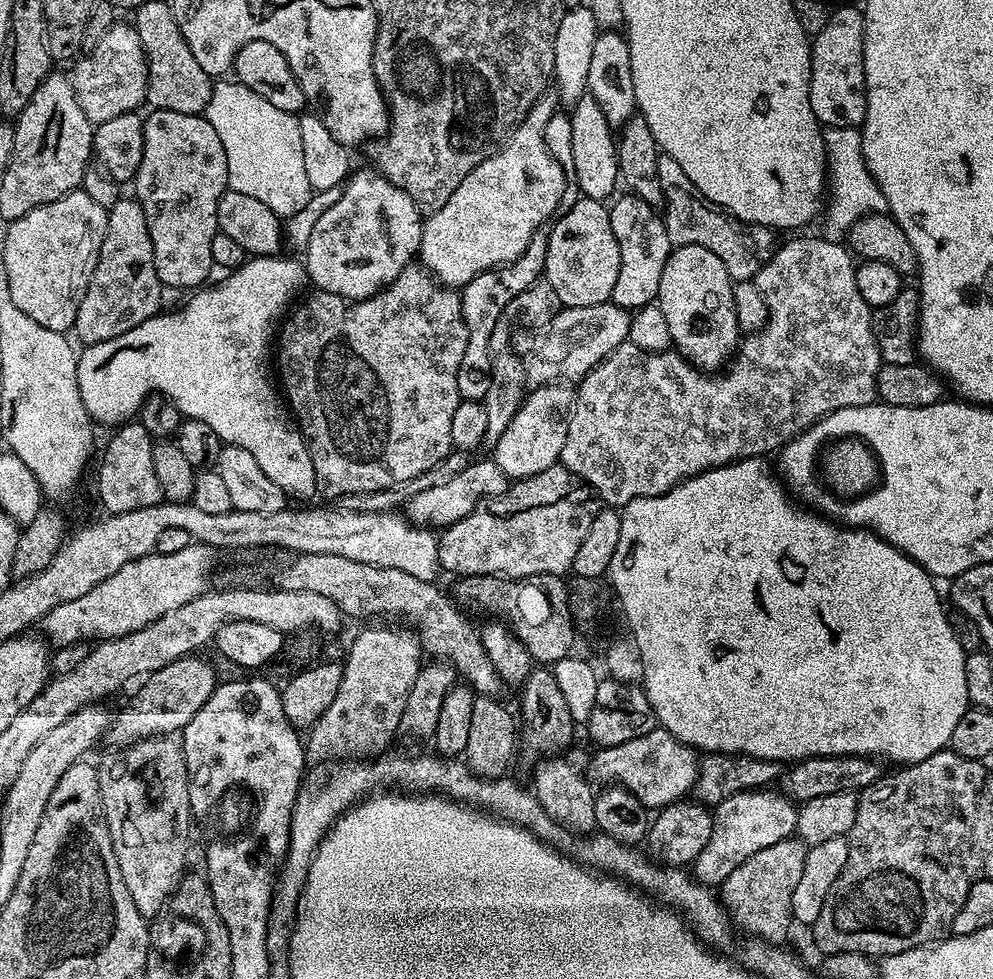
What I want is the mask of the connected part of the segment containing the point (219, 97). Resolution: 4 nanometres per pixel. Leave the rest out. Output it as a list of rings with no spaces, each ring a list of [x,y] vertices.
[[[217,83],[213,87],[206,109],[210,126],[218,130],[218,138],[222,138],[226,150],[229,189],[258,198],[276,216],[296,216],[314,196],[302,159],[300,121],[293,113],[270,106],[266,98],[254,94],[245,84],[231,83]]]

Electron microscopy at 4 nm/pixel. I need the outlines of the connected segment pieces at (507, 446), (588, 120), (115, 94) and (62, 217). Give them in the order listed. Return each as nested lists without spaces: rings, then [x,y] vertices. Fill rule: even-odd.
[[[564,382],[539,385],[525,395],[510,426],[506,426],[494,449],[498,470],[502,470],[509,481],[525,480],[527,476],[542,474],[542,470],[558,463],[566,442],[568,413],[572,411],[573,403],[573,389]]]
[[[581,96],[578,103],[571,105],[570,112],[572,121],[568,124],[568,144],[572,147],[571,175],[578,182],[581,197],[607,201],[613,195],[611,192],[615,190],[616,180],[618,184],[620,176],[620,163],[616,161],[617,137],[606,122],[606,114],[602,114],[598,102],[594,102],[592,96]]]
[[[113,23],[95,42],[97,44],[89,56],[81,55],[71,65],[70,79],[76,91],[78,106],[82,106],[82,114],[86,114],[86,118],[97,126],[118,115],[136,112],[140,108],[139,104],[145,103],[148,95],[148,57],[131,23]]]
[[[77,190],[22,214],[22,218],[11,221],[5,227],[8,229],[4,232],[2,262],[6,266],[6,282],[14,306],[18,306],[18,310],[22,310],[26,318],[34,318],[34,322],[38,322],[38,326],[46,330],[67,333],[75,329],[78,306],[82,302],[84,291],[92,283],[96,263],[100,260],[107,221],[108,209],[98,206],[98,202],[90,198],[90,194]]]

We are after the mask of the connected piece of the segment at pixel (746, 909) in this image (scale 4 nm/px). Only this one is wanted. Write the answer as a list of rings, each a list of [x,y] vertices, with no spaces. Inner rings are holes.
[[[789,838],[774,843],[747,858],[740,866],[719,885],[725,892],[733,915],[740,923],[763,932],[773,946],[780,946],[794,928],[792,918],[792,899],[794,886],[798,886],[798,874],[802,874],[802,866],[806,863],[809,845],[799,838]]]

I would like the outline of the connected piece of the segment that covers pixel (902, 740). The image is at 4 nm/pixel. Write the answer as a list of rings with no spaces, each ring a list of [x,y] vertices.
[[[760,458],[735,460],[733,464],[723,464],[721,468],[711,468],[705,472],[699,472],[697,476],[692,476],[689,480],[682,481],[681,484],[675,484],[670,491],[663,492],[660,496],[643,496],[632,500],[623,505],[620,512],[622,538],[618,542],[618,550],[614,550],[614,558],[610,562],[606,576],[610,581],[610,588],[615,599],[616,596],[620,599],[620,608],[624,611],[629,626],[632,627],[631,639],[635,640],[638,650],[642,654],[642,666],[644,667],[642,687],[644,693],[650,698],[650,706],[654,710],[659,727],[667,730],[682,743],[689,744],[704,754],[709,752],[744,752],[747,756],[756,756],[760,760],[775,760],[777,762],[799,762],[808,756],[870,756],[884,762],[893,760],[893,765],[903,766],[922,762],[922,758],[930,758],[930,754],[947,749],[958,718],[962,718],[962,714],[970,705],[966,694],[966,666],[964,665],[966,654],[954,634],[952,623],[948,620],[946,607],[944,608],[939,594],[936,593],[937,581],[918,562],[911,560],[905,552],[898,551],[893,544],[883,540],[875,532],[867,528],[841,526],[807,507],[797,506],[793,497],[786,491],[785,485],[777,479],[774,472],[774,477],[772,477],[771,470],[763,464],[764,462]]]

